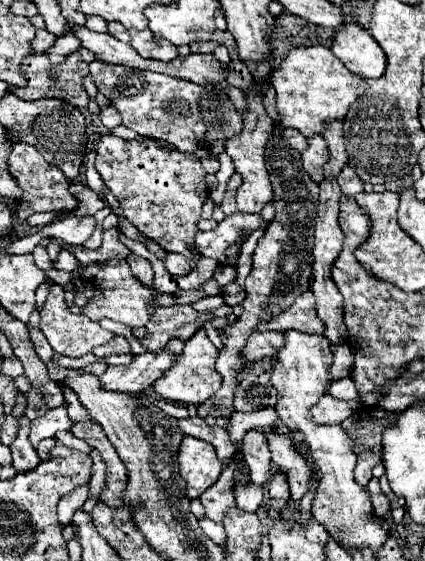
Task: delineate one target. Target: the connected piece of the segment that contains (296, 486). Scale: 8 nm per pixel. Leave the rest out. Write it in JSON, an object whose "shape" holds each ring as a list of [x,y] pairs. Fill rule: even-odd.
{"shape":[[[267,432],[267,440],[269,440],[271,454],[273,454],[273,464],[287,472],[287,480],[291,486],[289,502],[299,502],[303,498],[303,494],[307,492],[309,482],[311,482],[311,470],[309,470],[307,462],[291,446],[291,440],[287,436]]]}

